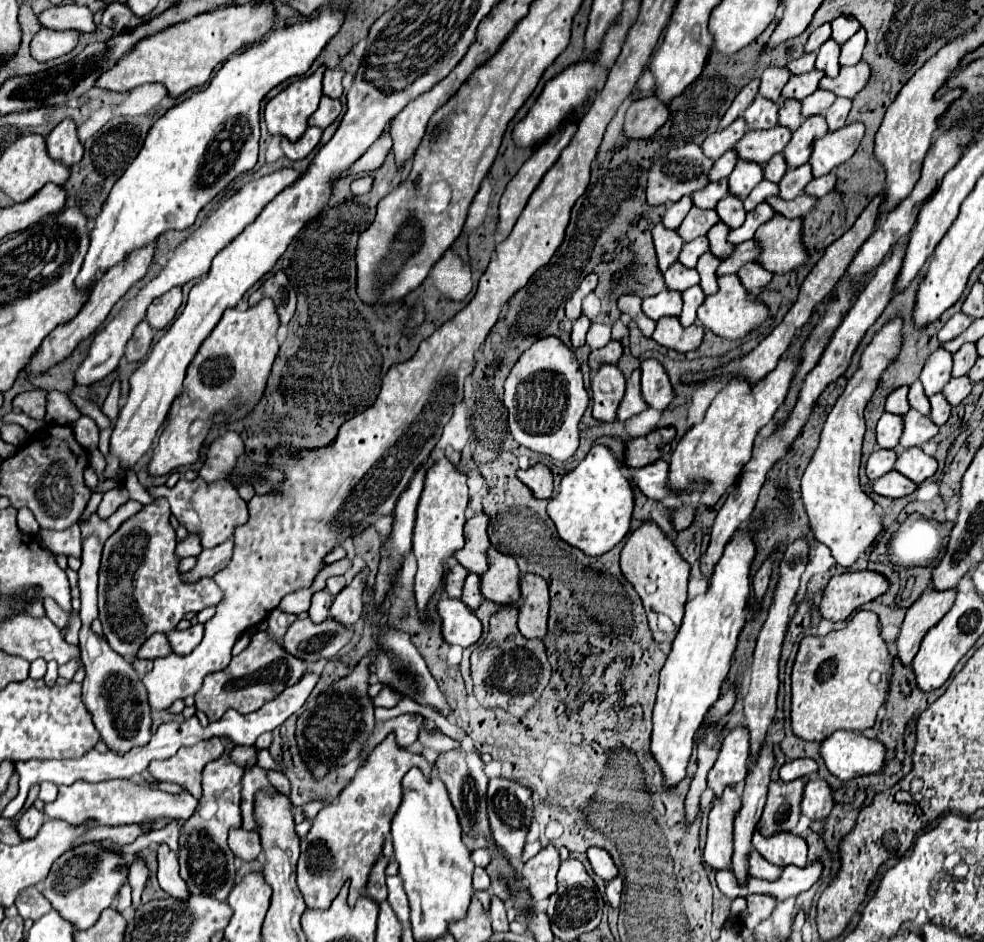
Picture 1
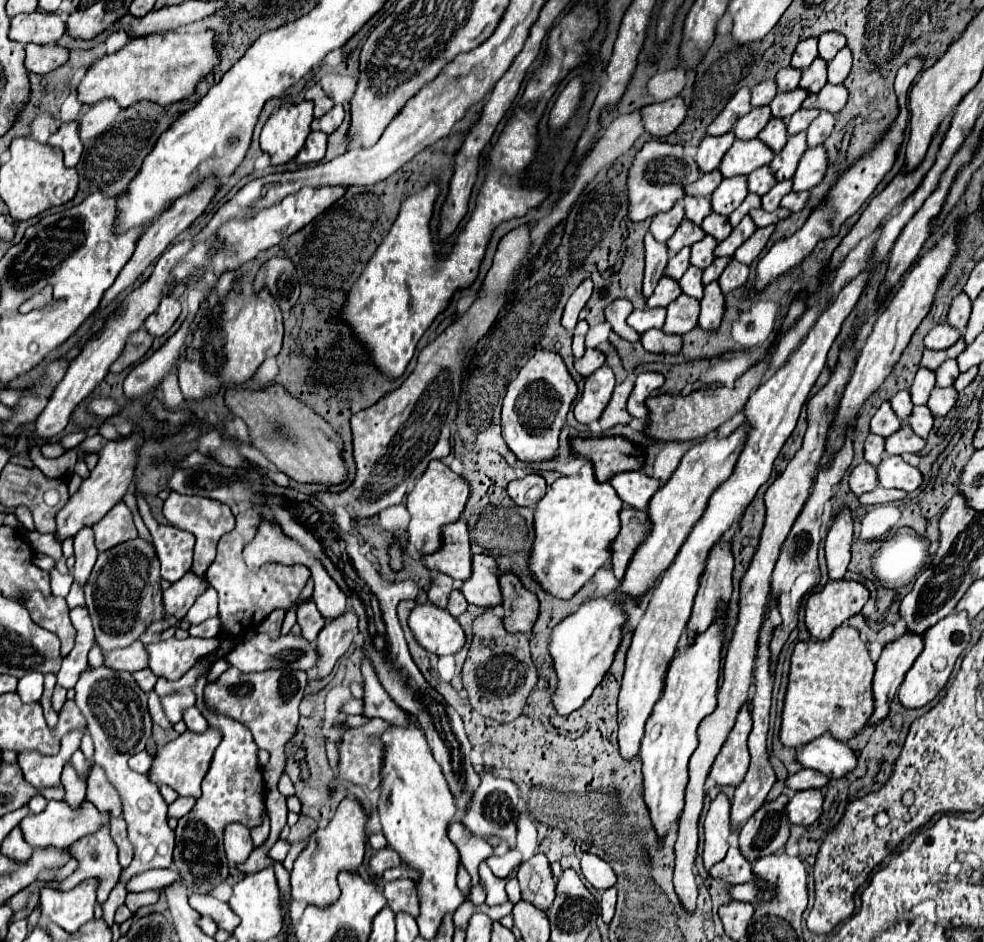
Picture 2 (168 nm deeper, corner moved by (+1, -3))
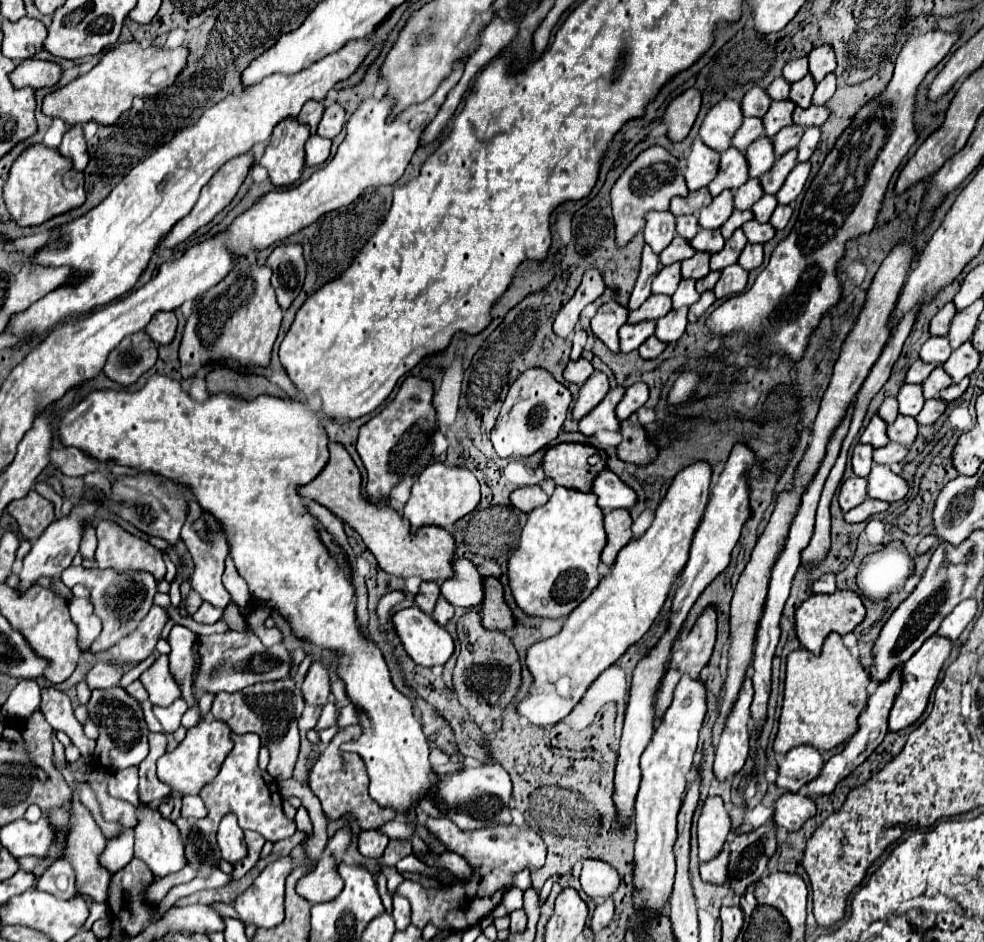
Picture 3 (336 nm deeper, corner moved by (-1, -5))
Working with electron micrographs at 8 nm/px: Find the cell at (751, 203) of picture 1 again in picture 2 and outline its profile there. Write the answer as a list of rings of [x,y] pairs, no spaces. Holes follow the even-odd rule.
[[[749,193],[747,197],[745,197],[745,201],[739,205],[739,209],[729,217],[729,223],[735,227],[753,207],[761,207],[761,197],[759,195],[755,195],[755,193]]]

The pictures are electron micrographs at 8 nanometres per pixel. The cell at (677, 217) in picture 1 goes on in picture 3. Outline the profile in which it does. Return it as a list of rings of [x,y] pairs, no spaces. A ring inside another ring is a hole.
[[[649,211],[645,215],[645,243],[653,249],[653,253],[661,253],[675,237],[675,215],[669,211]]]

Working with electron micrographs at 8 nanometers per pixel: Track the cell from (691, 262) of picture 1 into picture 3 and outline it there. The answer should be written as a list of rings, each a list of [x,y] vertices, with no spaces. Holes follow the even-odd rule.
[[[671,265],[671,267],[663,267],[657,277],[653,279],[651,285],[651,293],[653,295],[673,295],[675,287],[679,285],[679,265]]]

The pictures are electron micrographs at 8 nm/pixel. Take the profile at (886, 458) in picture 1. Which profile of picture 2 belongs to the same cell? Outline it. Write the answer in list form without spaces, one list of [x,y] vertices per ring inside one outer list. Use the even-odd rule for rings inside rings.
[[[867,461],[859,463],[859,465],[851,471],[849,485],[851,485],[851,491],[853,491],[855,495],[863,495],[863,493],[867,493],[867,491],[873,491],[873,489],[879,485],[877,467],[875,467],[875,465],[869,465]]]

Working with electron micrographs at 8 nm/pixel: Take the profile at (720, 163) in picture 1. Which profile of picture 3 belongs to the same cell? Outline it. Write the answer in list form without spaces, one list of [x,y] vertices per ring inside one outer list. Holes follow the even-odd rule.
[[[699,189],[695,193],[689,193],[685,199],[671,199],[669,211],[679,217],[679,215],[695,215],[699,209],[707,207],[711,203],[711,195],[707,195],[707,189]]]

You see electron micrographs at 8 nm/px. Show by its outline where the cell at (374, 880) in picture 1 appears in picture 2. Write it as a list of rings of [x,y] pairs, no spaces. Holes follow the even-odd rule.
[[[385,847],[385,849],[381,849],[379,853],[375,853],[375,855],[371,857],[369,865],[371,865],[371,871],[373,871],[377,877],[381,877],[385,869],[399,867],[399,865],[401,865],[401,859],[399,859],[399,855],[397,855],[391,847]]]

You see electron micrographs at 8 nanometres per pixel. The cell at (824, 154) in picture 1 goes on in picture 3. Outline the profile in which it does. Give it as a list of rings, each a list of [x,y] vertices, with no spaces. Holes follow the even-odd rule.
[[[797,163],[797,165],[791,169],[791,173],[787,175],[783,187],[781,187],[779,193],[775,195],[779,205],[789,205],[789,203],[803,191],[805,181],[807,181],[807,177],[809,177],[809,169],[811,169],[809,163]]]

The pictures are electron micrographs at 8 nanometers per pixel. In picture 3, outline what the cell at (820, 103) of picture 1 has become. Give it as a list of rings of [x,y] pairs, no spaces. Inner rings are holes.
[[[789,125],[789,127],[783,127],[783,131],[779,131],[775,135],[773,141],[773,151],[775,151],[775,157],[781,157],[785,155],[789,149],[795,149],[801,135],[803,135],[803,127],[795,127],[795,125]]]

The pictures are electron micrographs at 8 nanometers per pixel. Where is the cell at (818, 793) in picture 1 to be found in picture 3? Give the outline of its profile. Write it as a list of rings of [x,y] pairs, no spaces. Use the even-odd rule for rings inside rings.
[[[783,793],[773,805],[773,819],[777,827],[797,831],[811,815],[815,815],[815,811],[817,811],[815,803],[809,797],[803,797],[799,793],[795,795]]]

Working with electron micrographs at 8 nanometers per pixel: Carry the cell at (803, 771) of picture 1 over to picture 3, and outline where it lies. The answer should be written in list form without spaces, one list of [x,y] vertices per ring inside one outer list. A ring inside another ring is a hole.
[[[895,669],[887,681],[883,681],[883,683],[877,685],[875,693],[871,695],[871,699],[869,699],[869,703],[867,703],[867,709],[865,709],[865,711],[861,713],[861,717],[859,717],[859,729],[857,729],[857,733],[849,739],[849,743],[845,745],[845,749],[843,749],[839,755],[833,755],[833,757],[825,763],[823,771],[819,773],[819,777],[813,779],[811,783],[807,783],[807,789],[809,789],[811,795],[823,795],[823,793],[827,795],[827,793],[831,793],[841,779],[845,779],[849,773],[853,773],[853,771],[881,745],[883,737],[887,735],[887,715],[889,715],[891,703],[895,701],[895,695],[897,695],[897,691],[899,691],[899,687],[901,687],[901,675],[899,675],[899,671],[901,671],[901,669]]]

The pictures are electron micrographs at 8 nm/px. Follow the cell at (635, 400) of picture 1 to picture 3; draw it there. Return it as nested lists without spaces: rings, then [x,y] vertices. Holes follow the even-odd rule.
[[[615,387],[611,389],[605,399],[579,421],[579,433],[583,435],[593,435],[601,429],[605,431],[617,431],[619,429],[619,419],[615,419],[615,405],[623,397],[625,387]]]

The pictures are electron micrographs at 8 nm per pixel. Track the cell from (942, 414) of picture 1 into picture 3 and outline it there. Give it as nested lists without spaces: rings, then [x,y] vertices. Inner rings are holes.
[[[899,415],[895,419],[895,423],[891,423],[887,427],[887,437],[893,443],[901,443],[901,445],[909,447],[915,441],[915,437],[917,437],[917,429],[919,429],[919,425],[915,423],[915,419]]]

